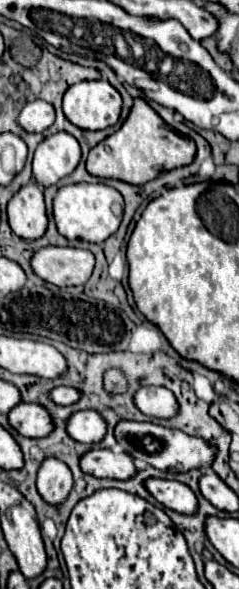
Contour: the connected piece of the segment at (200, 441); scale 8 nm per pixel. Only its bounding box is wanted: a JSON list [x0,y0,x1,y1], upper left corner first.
[115,423,217,473]

